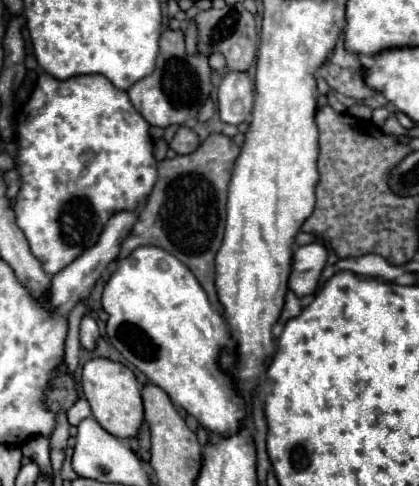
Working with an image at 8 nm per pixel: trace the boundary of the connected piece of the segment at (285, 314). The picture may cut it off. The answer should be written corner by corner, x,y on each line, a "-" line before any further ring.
288,292
288,296
286,296
286,304
284,304
284,310
282,310
282,314
280,314
280,322
284,324
284,322
288,322
290,318
298,316
300,312
302,312
302,304
300,304
300,300
296,298
294,292

